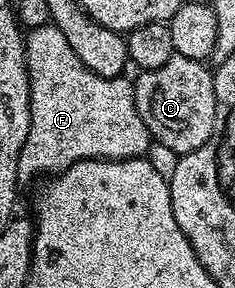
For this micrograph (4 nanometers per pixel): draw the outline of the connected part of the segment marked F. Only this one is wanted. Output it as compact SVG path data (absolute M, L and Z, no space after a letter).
M50 22L26 33L23 54L27 61L31 125L29 134L25 134L25 146L21 146L21 154L17 158L17 181L20 185L38 176L54 177L82 160L134 160L148 155L153 141L149 130L141 122L141 114L137 114L135 86L126 75L101 78L101 74L93 74L93 70L89 70L81 58L73 54L69 38L65 38L65 34L61 34L61 30Z

